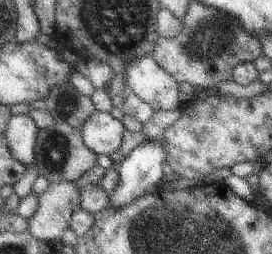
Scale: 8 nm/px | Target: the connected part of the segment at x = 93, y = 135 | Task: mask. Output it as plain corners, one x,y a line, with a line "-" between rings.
95,110
81,129
85,145
96,154
104,153
111,156
120,149
126,129
109,112

